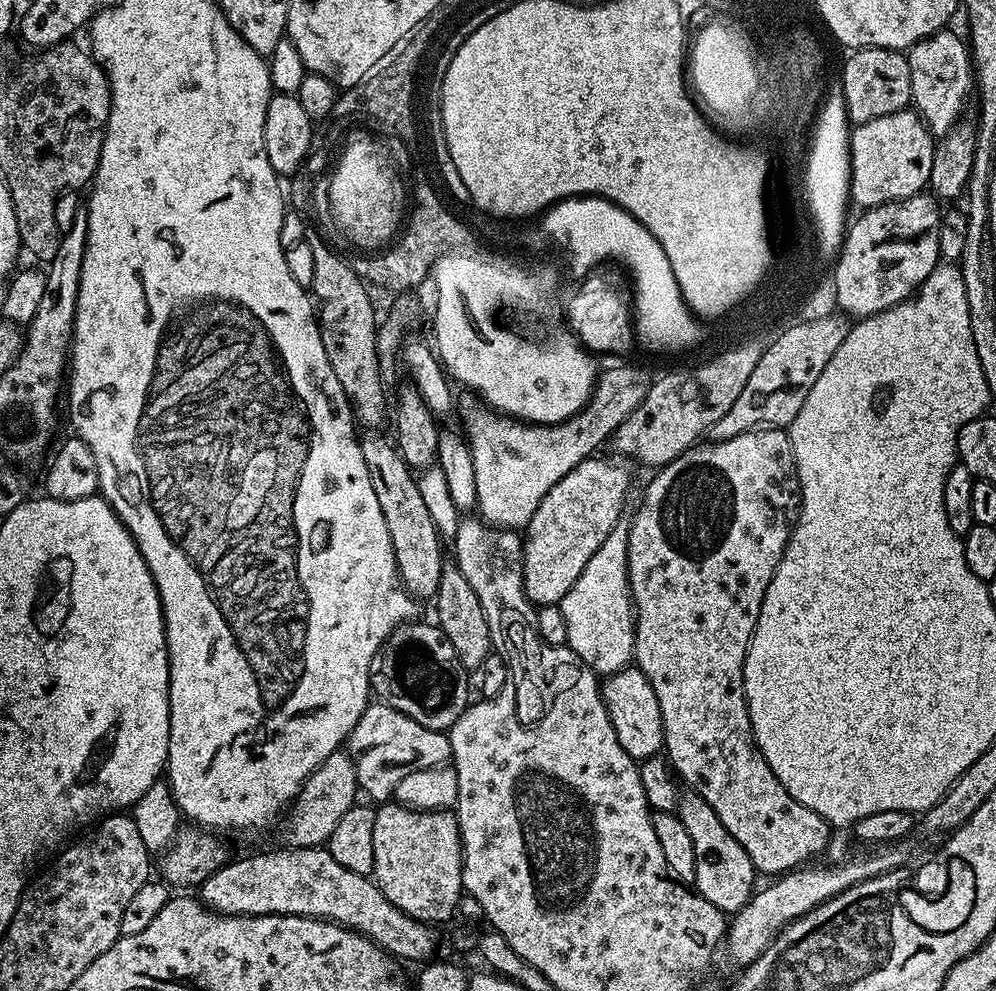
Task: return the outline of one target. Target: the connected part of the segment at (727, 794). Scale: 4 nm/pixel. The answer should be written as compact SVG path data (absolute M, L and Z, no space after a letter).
M761 426L738 434L729 440L701 443L684 451L655 473L656 476L648 484L644 497L640 500L640 509L635 509L630 526L630 542L628 543L628 585L632 591L632 607L636 613L636 651L635 667L646 674L646 682L654 686L654 698L658 698L658 706L662 710L662 726L664 727L664 747L668 763L672 765L677 777L691 791L697 792L722 818L722 826L738 838L738 846L746 850L750 862L756 867L757 873L776 878L807 865L811 856L816 856L828 844L834 835L833 829L818 814L811 812L802 802L798 802L778 782L774 770L766 762L766 758L752 737L752 723L748 717L748 703L744 697L744 659L750 646L750 638L754 634L754 626L758 622L758 614L762 606L762 598L766 594L766 586L770 586L770 578L776 573L778 562L792 536L792 527L800 511L800 479L796 476L796 460L792 457L792 447L787 431L783 428Z

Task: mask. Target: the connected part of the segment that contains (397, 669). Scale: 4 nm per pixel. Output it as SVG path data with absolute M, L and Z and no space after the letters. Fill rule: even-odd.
M409 622L401 624L390 633L384 645L377 650L370 662L368 683L371 691L376 692L383 703L394 710L406 714L406 718L414 718L418 726L426 726L435 732L447 733L449 728L458 722L461 714L468 709L470 697L470 676L462 666L462 662L454 654L454 645L450 638L435 623L420 624ZM433 660L436 664L445 664L452 668L452 693L449 696L432 696L436 684L431 680Z

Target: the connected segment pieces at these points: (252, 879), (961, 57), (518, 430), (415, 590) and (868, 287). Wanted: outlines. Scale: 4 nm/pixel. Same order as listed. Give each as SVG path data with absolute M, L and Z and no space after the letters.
M279 847L273 852L256 852L253 856L244 856L241 860L229 859L199 885L199 899L213 912L220 912L223 916L314 916L317 920L330 920L333 924L343 924L345 928L369 936L384 952L401 961L428 962L437 955L436 936L432 933L435 931L429 925L421 924L419 920L410 918L405 912L395 908L384 897L375 879L346 870L346 866L334 862L334 854L330 854L327 847Z
M941 30L922 38L906 52L910 66L911 107L936 138L945 136L961 119L964 99L970 96L974 84L969 45L961 33L959 36L952 31Z
M624 364L620 369L608 368L599 373L596 377L596 384L592 387L592 396L584 403L584 409L581 412L575 412L570 419L562 421L560 424L526 424L523 420L514 420L510 416L505 416L495 410L489 405L481 402L475 395L464 394L468 396L459 397L458 400L458 416L464 419L463 435L468 441L468 449L472 455L474 462L474 482L478 486L478 494L476 495L476 508L478 509L479 519L483 520L485 524L492 525L493 528L510 528L513 530L527 529L530 518L534 518L534 510L538 510L538 506L542 502L542 498L546 498L546 494L550 494L550 486L554 486L558 482L562 482L562 478L566 478L566 474L570 474L570 470L574 470L574 466L578 466L578 462L589 459L600 447L607 445L611 441L612 435L618 430L618 426L622 426L622 422L626 422L626 418L630 418L630 414L634 409L640 405L642 398L646 398L646 394L650 390L653 377L648 376L648 372L644 368L635 368L632 364Z
M368 430L359 437L362 458L366 462L366 470L370 470L370 486L374 486L374 494L378 498L378 510L382 510L382 518L386 518L386 530L390 530L390 542L394 546L394 562L404 583L404 589L417 601L431 601L438 590L438 582L442 582L442 570L446 563L444 552L440 549L440 532L436 529L436 520L428 509L428 500L422 489L416 485L413 469L400 457L395 443L390 442L380 430Z
M921 194L861 211L860 217L856 221L854 219L851 221L844 237L844 244L841 246L840 256L834 263L834 271L831 273L838 288L836 307L841 313L852 318L873 316L890 306L901 304L915 293L920 283L942 260L940 244L936 241L936 227L940 224L938 207L940 206L935 196Z

